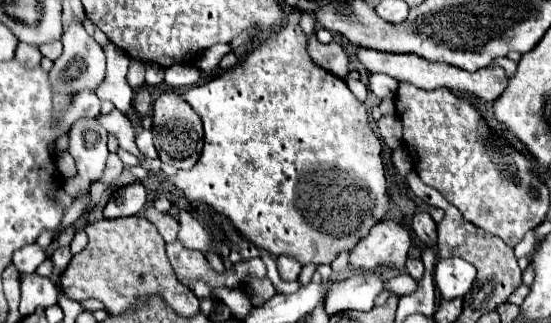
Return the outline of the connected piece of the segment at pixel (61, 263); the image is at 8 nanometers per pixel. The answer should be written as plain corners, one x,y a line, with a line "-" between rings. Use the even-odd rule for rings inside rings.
62,247
62,249
56,249
54,255
52,255
52,263
54,263
54,273
52,273
52,281
56,283
58,281
58,273
62,273
62,267
66,267
72,259
72,253
68,247

